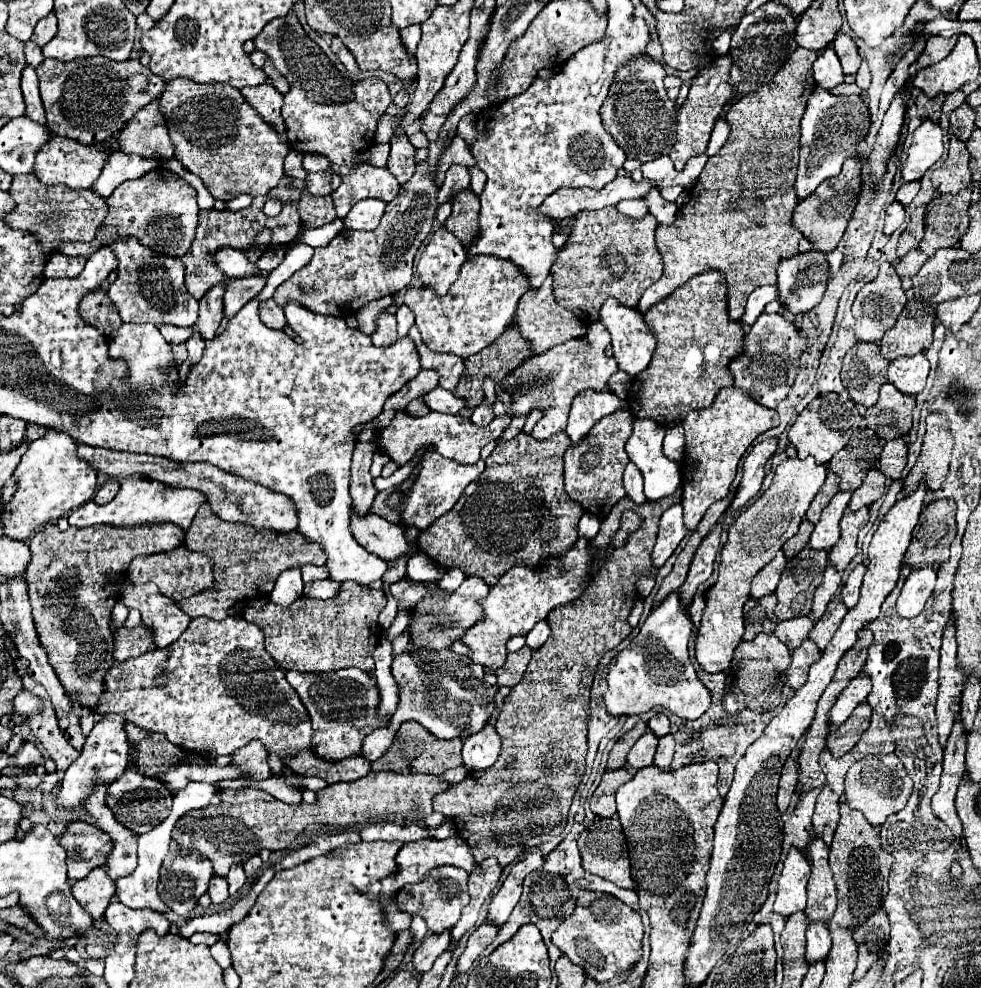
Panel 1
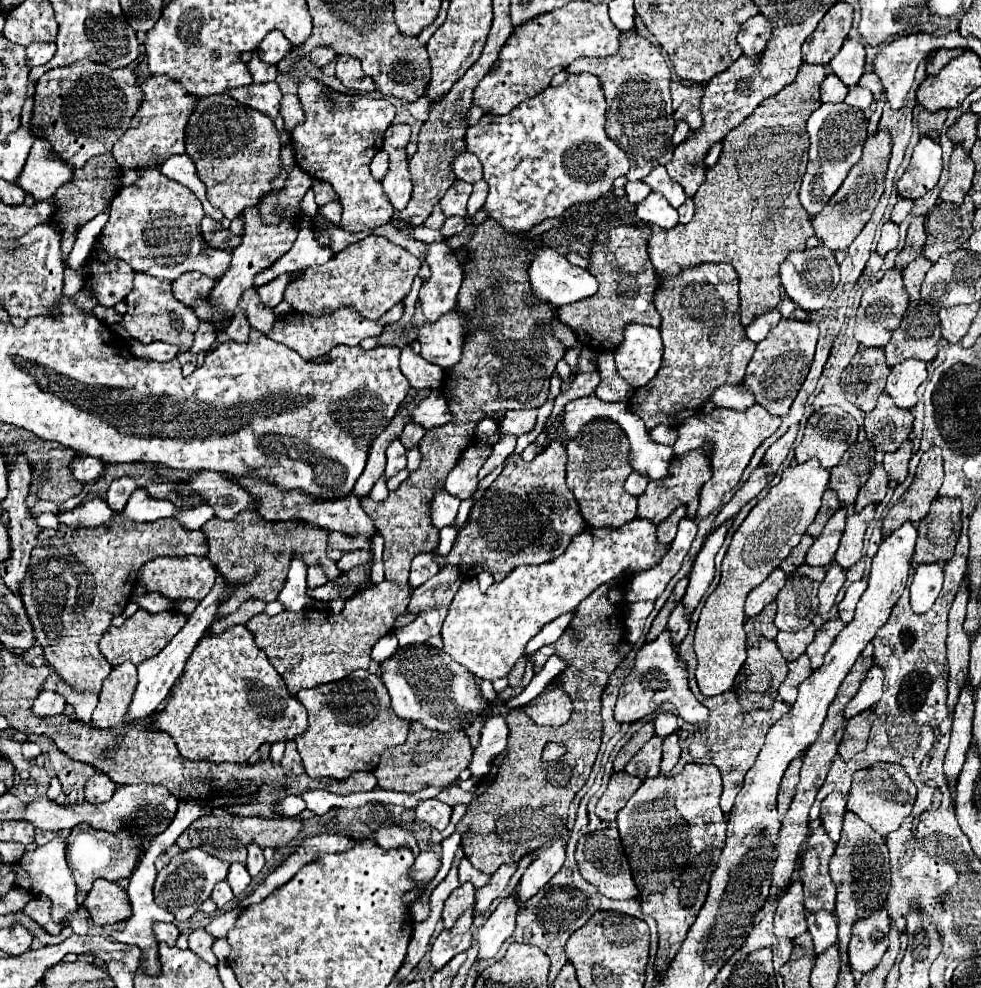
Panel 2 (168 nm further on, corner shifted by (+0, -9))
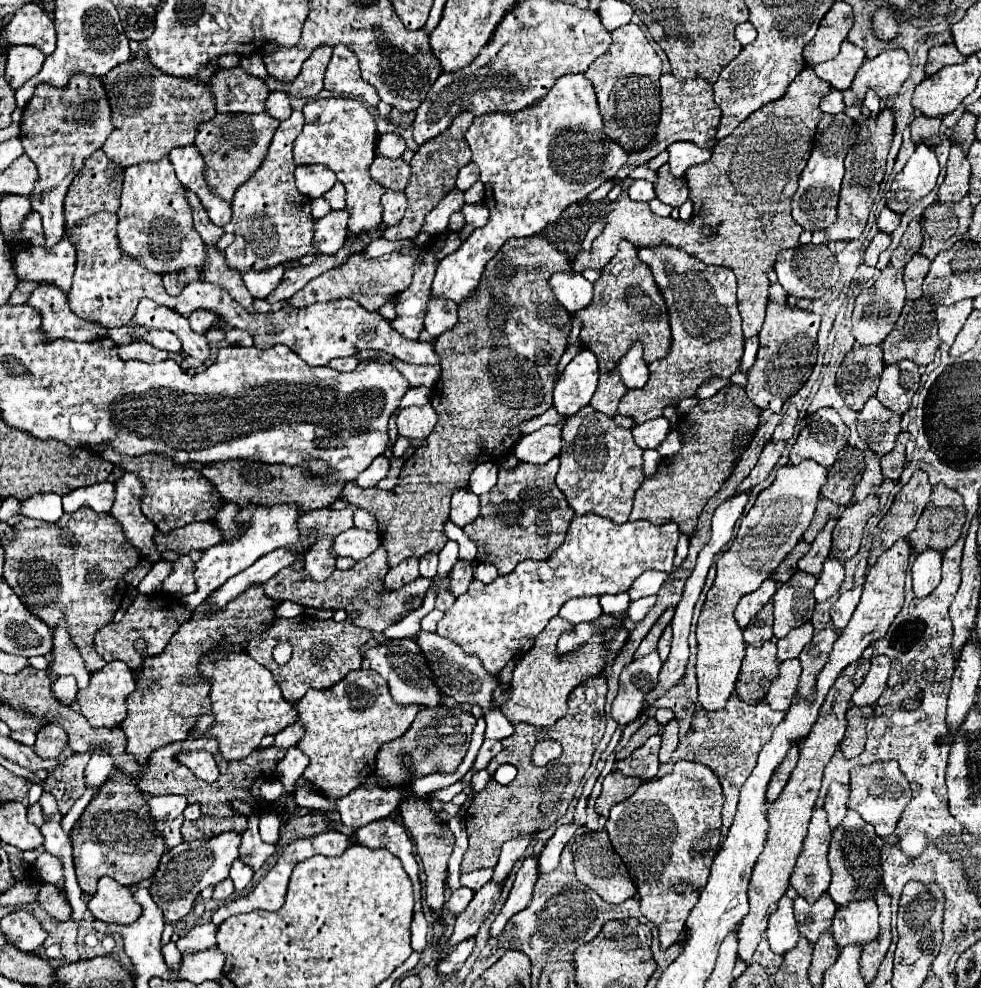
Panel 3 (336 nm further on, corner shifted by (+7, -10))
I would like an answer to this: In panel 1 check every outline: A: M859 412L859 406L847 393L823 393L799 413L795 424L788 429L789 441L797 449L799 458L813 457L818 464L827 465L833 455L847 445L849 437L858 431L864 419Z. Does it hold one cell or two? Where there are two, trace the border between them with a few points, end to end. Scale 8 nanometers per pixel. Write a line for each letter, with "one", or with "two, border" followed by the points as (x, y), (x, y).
A: one

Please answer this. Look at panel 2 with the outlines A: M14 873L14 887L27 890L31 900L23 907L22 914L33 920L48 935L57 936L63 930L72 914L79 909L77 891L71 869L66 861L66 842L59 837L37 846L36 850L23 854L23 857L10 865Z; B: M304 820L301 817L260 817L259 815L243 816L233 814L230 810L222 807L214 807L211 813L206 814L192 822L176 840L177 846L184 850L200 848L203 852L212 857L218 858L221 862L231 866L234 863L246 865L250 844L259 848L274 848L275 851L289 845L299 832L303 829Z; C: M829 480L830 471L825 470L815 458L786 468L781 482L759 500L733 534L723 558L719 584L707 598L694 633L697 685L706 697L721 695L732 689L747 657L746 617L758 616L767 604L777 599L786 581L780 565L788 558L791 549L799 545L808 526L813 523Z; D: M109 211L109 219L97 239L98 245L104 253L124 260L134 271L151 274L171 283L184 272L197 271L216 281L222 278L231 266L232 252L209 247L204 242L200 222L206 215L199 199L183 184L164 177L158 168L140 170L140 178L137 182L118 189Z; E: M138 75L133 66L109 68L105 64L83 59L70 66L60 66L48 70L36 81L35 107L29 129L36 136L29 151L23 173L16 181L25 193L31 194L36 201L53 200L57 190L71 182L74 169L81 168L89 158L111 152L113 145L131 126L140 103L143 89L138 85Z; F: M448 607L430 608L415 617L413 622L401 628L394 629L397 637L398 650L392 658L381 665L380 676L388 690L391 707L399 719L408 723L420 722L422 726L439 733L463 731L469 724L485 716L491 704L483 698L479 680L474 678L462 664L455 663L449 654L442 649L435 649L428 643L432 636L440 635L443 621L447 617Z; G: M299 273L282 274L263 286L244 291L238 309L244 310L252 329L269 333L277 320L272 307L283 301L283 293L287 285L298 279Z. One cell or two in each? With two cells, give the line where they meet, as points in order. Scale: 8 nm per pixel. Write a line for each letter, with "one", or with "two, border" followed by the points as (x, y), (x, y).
A: two, border (32, 896), (45, 896), (49, 903), (50, 917), (64, 925)
B: one
C: two, border (779, 567), (746, 596), (743, 605), (743, 611), (746, 616)
D: one
E: two, border (36, 138), (44, 137), (73, 169)
F: two, border (427, 643), (409, 643), (398, 647)
G: two, border (255, 287), (254, 290), (258, 299), (271, 307)

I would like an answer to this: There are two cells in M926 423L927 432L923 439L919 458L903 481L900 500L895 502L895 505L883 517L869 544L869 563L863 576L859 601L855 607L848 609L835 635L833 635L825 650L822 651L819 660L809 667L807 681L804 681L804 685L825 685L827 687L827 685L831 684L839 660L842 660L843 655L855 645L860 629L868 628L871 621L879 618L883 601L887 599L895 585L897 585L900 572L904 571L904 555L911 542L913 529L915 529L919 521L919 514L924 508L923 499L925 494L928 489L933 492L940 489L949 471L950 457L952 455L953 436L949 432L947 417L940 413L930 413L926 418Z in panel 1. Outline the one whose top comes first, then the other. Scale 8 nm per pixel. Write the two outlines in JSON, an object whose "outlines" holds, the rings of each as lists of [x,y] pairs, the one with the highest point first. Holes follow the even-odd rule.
{"outlines":[[[[930,413],[926,423],[927,432],[919,458],[903,481],[903,490],[900,492],[902,498],[912,495],[922,483],[926,490],[939,490],[950,468],[953,436],[949,432],[947,417]]],[[[920,484],[912,495],[904,498],[900,497],[900,500],[895,502],[895,505],[891,507],[890,511],[886,513],[879,523],[879,528],[875,531],[868,547],[869,563],[863,576],[859,601],[855,607],[848,609],[835,635],[833,635],[825,650],[822,651],[819,660],[809,667],[807,681],[804,681],[804,685],[825,685],[827,687],[827,685],[831,684],[831,679],[836,673],[839,660],[842,660],[843,655],[855,645],[860,629],[868,628],[871,621],[879,618],[883,601],[887,599],[895,585],[897,585],[900,572],[904,571],[904,555],[911,542],[913,529],[915,529],[919,521],[919,514],[924,508],[923,499],[926,493],[925,484]]]]}

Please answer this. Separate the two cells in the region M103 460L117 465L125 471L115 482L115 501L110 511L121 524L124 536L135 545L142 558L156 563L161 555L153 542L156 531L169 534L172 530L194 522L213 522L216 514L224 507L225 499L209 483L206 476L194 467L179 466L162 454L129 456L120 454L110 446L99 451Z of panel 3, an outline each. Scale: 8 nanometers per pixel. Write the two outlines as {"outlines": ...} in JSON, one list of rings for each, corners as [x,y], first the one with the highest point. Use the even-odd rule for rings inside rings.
{"outlines":[[[[110,446],[102,447],[99,454],[103,460],[121,467],[125,472],[138,475],[145,492],[141,511],[157,530],[164,534],[194,522],[213,522],[217,512],[224,507],[225,499],[216,490],[215,485],[209,483],[206,476],[194,467],[179,466],[162,454],[153,454],[153,452],[136,456],[124,455]]],[[[125,472],[115,482],[115,501],[110,511],[121,524],[124,536],[135,545],[142,558],[156,563],[161,555],[153,542],[156,526],[141,511],[144,486],[138,475]]]]}

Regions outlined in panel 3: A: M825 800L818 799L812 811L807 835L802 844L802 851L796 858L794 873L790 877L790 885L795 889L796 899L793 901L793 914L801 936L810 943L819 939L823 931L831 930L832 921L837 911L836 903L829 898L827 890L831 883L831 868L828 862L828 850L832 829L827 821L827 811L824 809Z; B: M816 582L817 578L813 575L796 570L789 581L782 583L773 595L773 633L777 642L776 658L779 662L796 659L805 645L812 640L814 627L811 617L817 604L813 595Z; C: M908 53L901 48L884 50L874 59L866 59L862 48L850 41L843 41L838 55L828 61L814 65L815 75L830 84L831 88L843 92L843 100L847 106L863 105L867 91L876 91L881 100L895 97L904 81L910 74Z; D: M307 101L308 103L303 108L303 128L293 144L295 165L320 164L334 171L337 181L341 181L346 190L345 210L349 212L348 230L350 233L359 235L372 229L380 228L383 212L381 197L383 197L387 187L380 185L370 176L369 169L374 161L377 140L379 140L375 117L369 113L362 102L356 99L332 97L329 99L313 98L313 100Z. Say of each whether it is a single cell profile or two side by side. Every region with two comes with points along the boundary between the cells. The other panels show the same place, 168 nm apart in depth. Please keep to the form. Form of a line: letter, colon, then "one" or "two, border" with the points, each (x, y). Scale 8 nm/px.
A: two, border (826, 893), (824, 892), (813, 903), (809, 902), (801, 894), (797, 895)
B: two, border (810, 621), (803, 622), (776, 640)
C: two, border (866, 59), (857, 69), (851, 83), (843, 92)
D: one

